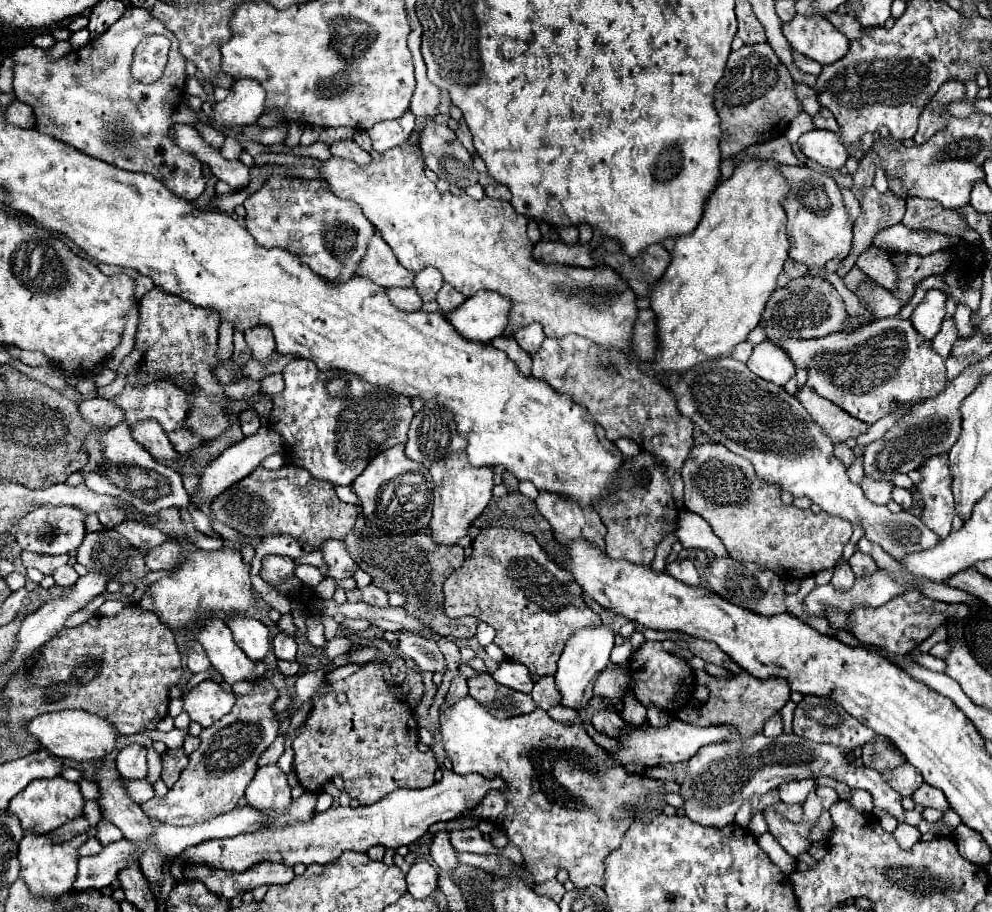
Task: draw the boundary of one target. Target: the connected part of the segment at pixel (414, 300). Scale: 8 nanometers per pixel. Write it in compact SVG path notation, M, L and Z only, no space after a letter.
M409 287L409 289L387 289L387 295L391 299L391 303L401 309L401 311L419 311L423 301L417 293L415 287Z

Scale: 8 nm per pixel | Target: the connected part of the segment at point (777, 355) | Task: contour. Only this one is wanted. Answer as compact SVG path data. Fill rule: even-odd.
M769 341L755 345L747 367L761 379L771 381L775 385L785 385L795 375L795 367L787 353L783 353L783 349Z

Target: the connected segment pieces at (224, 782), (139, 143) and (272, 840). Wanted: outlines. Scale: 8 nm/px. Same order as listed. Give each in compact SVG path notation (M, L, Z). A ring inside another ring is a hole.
M261 677L251 683L251 691L237 697L229 715L223 715L215 725L201 731L201 745L193 755L189 755L189 765L183 769L181 779L169 789L169 793L163 799L143 803L147 817L155 817L169 825L193 825L233 809L245 795L247 785L253 781L259 757L279 735L281 721L273 711L275 701L277 687L269 679Z
M129 7L111 29L107 29L103 35L91 39L85 47L71 51L69 55L49 61L45 57L45 51L39 47L23 47L13 51L13 71L15 71L15 95L19 101L29 103L35 113L35 129L39 133L45 133L49 137L55 137L77 151L91 155L95 159L101 159L109 165L115 165L125 171L139 171L139 173L149 173L171 193L185 201L195 201L203 191L205 191L205 175L203 175L203 165L197 161L197 157L189 151L183 151L179 145L175 145L169 139L169 131L173 127L173 113L181 103L181 95L185 93L185 59L179 53L179 41L177 37L167 31L159 21L147 13L147 9L137 9ZM151 33L163 33L171 41L171 51L169 51L169 61L163 71L163 77L151 85L143 85L135 81L129 73L129 65L133 61L133 51L139 45L139 41L145 35Z
M443 771L443 779L439 783L433 783L431 787L425 789L397 789L393 793L389 793L387 797L383 797L381 801L373 803L373 805L365 805L365 807L329 807L323 813L315 813L315 817L311 817L311 821L307 823L295 823L295 825L285 825L285 827L263 827L255 833L241 833L239 837L229 837L229 839L219 839L219 841L207 841L203 845L195 845L195 849L187 849L187 853L179 855L183 857L187 863L207 863L211 867L217 869L231 869L231 871L243 871L249 869L251 865L259 863L259 861L277 861L277 863L285 863L289 867L293 867L295 863L303 863L303 865L311 865L311 863L319 863L325 865L327 861L335 861L343 851L367 851L373 845L383 845L383 847L391 847L397 849L401 845L411 845L417 839L421 839L429 827L433 823L439 821L451 821L461 817L465 811L475 809L475 805L489 793L489 791L507 791L507 783L501 777L495 779L485 779L481 775L457 775L455 771Z

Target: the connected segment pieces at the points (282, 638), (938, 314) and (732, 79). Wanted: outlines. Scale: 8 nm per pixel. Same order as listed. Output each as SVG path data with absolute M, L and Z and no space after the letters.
M279 633L273 639L273 653L277 659L285 659L285 661L295 661L295 653L297 653L297 643L293 637Z
M929 289L925 299L915 307L911 323L923 339L931 339L939 333L945 317L945 301L947 297L939 289Z
M767 43L743 45L739 51L731 51L727 67L725 67L725 75L721 77L721 81L715 87L715 109L717 109L717 115L721 117L719 147L721 147L723 159L737 155L739 151L747 149L749 145L765 143L773 137L781 137L787 131L787 125L791 123L791 119L801 113L799 101L795 97L795 83L793 83L789 71L785 69L785 65L779 61L775 51Z

